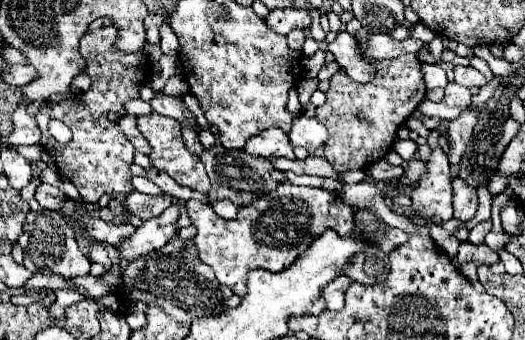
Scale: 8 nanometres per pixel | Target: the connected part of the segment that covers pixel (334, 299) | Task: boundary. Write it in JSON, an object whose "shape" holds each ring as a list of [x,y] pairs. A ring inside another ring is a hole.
{"shape":[[[341,275],[341,277],[333,279],[333,281],[323,289],[323,297],[325,297],[327,309],[331,309],[331,311],[343,309],[343,297],[345,297],[347,285],[351,285],[351,279]]]}

